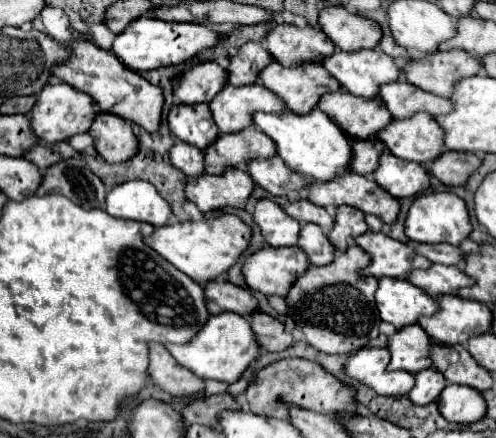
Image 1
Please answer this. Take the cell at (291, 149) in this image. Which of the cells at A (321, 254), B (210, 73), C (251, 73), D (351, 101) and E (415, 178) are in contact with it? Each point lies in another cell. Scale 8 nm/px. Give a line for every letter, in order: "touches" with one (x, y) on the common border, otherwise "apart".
A: apart
B: apart
C: apart
D: touches (334, 122)
E: apart

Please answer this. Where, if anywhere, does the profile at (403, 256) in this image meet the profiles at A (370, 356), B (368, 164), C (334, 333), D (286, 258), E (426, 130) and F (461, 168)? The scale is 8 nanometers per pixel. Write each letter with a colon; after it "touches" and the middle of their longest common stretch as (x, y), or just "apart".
A: apart
B: apart
C: touches (368, 262)
D: apart
E: apart
F: apart

